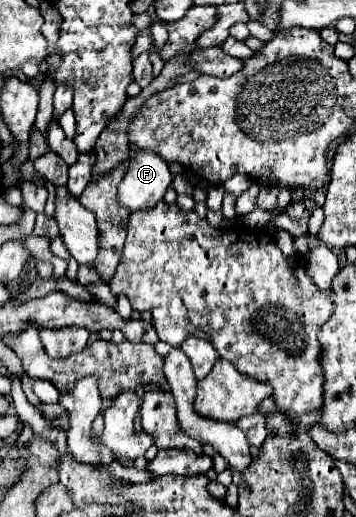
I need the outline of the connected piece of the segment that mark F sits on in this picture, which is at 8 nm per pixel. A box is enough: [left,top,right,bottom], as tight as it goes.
[116,150,172,212]

